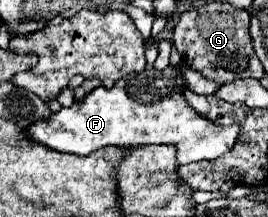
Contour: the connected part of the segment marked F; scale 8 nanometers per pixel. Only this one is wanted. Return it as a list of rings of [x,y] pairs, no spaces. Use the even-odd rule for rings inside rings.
[[[146,67],[140,73],[122,77],[112,89],[98,87],[84,101],[74,101],[70,109],[60,109],[48,121],[34,123],[28,129],[28,135],[50,149],[72,155],[90,155],[106,145],[138,147],[166,143],[176,145],[180,165],[218,159],[222,153],[232,149],[240,127],[222,127],[198,115],[184,99],[184,85],[186,81],[178,67],[166,67],[164,71]]]

